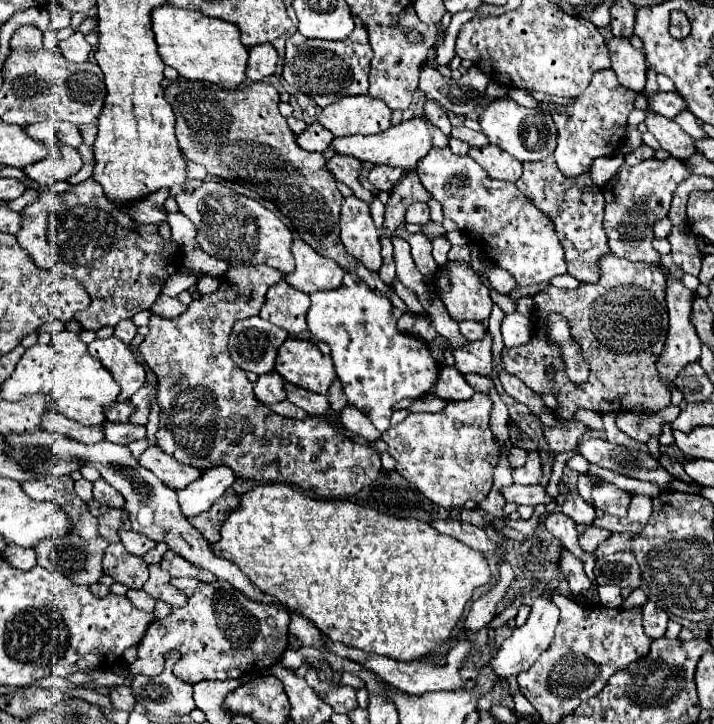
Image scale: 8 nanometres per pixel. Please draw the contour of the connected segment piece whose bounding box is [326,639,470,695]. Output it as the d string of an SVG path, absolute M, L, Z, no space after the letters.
M326 639L328 643L328 649L332 649L334 653L342 655L342 657L348 657L356 663L362 663L364 667L368 667L370 671L374 671L376 675L380 675L384 681L388 681L390 685L402 689L402 691L408 691L408 693L414 693L414 695L424 695L428 691L456 691L456 689L464 689L464 681L460 679L460 657L464 657L468 653L468 645L470 641L460 641L452 651L450 651L450 657L446 661L446 665L432 665L432 663L424 663L424 661L408 661L408 663L402 663L402 661L394 661L390 657L380 657L380 655L366 655L362 653L360 649L352 649L352 647L346 647L342 643L332 643L330 639Z

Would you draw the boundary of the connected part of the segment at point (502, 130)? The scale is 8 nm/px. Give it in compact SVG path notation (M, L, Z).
M504 97L504 99L496 99L494 103L490 103L480 113L478 121L482 125L482 133L490 139L492 145L508 151L512 157L516 157L522 163L546 159L556 149L556 137L558 137L556 123L542 109L528 109L528 107L518 105L514 99Z

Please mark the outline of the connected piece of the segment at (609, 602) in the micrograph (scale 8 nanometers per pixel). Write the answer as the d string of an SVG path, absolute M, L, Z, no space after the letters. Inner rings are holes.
M606 585L606 587L598 587L598 597L600 603L606 607L622 607L622 595L620 589L616 589L614 585Z

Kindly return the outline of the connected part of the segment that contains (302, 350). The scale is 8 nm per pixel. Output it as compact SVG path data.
M296 337L280 345L274 369L296 387L320 395L328 395L330 385L338 379L330 355L322 355L316 345Z

